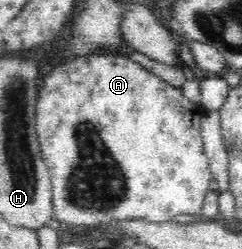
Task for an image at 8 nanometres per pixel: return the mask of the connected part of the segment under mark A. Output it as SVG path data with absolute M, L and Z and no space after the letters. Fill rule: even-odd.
M95 53L89 55L89 59L75 59L71 63L59 65L55 71L51 71L45 77L45 83L42 82L38 89L34 114L38 145L49 170L50 201L52 201L55 224L59 222L59 224L65 223L65 225L85 225L85 227L97 227L109 231L111 225L125 224L126 222L159 224L173 221L177 215L191 215L195 220L201 219L201 207L203 207L206 193L210 191L208 185L212 178L204 154L204 141L200 130L200 121L204 112L204 107L188 100L181 88L169 85L159 75L128 57Z

